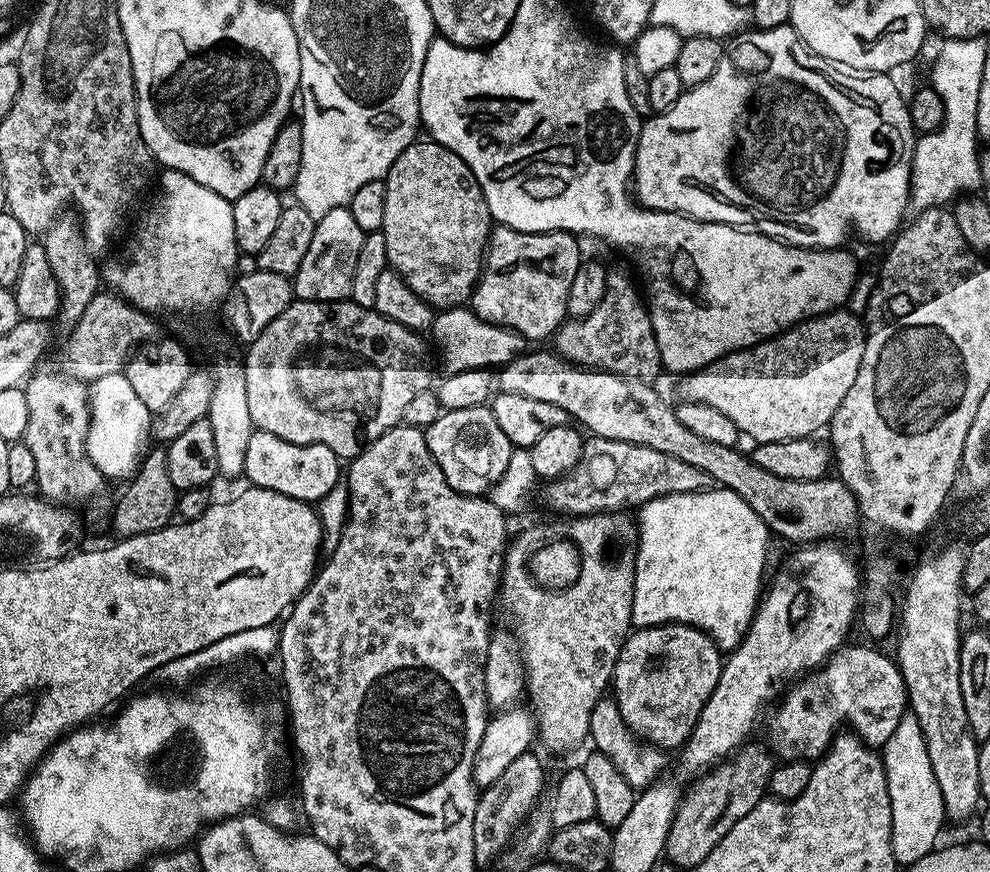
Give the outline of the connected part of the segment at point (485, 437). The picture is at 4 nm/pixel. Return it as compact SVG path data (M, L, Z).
M479 404L466 410L444 410L426 429L426 446L438 462L446 482L464 496L484 496L507 472L514 446L498 427L491 407Z

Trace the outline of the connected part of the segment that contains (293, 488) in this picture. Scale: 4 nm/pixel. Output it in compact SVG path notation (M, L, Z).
M256 430L246 446L244 476L249 485L257 488L274 490L290 498L319 502L341 483L342 461L334 454L334 450L330 450L330 446L295 444L269 432Z

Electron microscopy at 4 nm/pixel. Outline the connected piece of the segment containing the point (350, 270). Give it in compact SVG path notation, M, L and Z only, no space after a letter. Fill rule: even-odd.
M347 206L330 210L316 221L310 250L302 258L294 277L294 292L301 300L347 300L352 294L354 266L358 266L358 250L362 250L364 231L354 222Z

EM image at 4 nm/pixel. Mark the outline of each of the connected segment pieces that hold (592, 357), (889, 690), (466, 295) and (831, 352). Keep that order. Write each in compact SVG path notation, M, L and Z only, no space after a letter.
M609 271L602 302L598 302L598 306L594 306L590 314L569 319L560 325L554 336L555 351L565 360L579 364L582 368L613 372L632 380L655 381L655 376L662 372L658 342L654 338L645 297L637 281L633 280L624 272Z
M851 644L838 648L826 663L789 687L793 688L772 720L775 751L780 751L784 760L819 760L847 720L856 735L868 744L882 746L898 730L898 722L909 711L908 688L895 659L872 648Z
M431 138L413 140L390 166L384 180L386 186L386 215L382 217L382 231L386 238L388 267L393 268L433 309L458 308L467 305L484 266L494 221L486 206L486 198L466 162L454 150Z
M833 310L822 316L813 316L811 320L802 320L792 328L770 340L761 340L752 348L743 348L741 352L731 352L728 356L718 358L696 372L679 377L681 401L702 402L714 406L714 410L722 410L734 426L745 437L748 436L757 445L766 442L786 442L787 440L807 440L815 437L819 430L827 429L834 418L834 410L842 406L842 398L850 386L854 386L854 378L858 375L858 366L862 366L862 350L864 349L863 319L848 310Z

